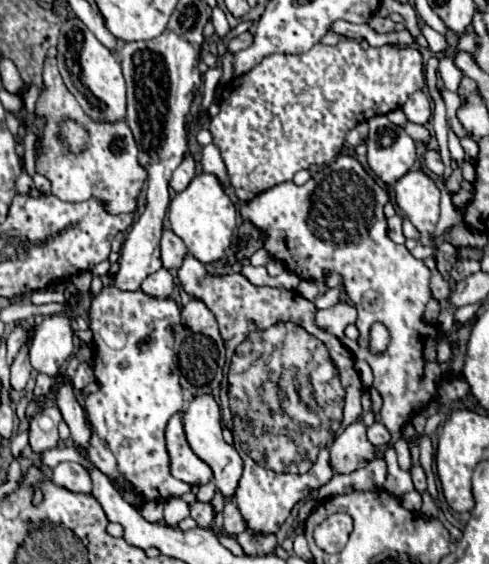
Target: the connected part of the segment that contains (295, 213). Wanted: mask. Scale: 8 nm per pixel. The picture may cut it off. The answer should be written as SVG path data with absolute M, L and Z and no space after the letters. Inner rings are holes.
M338 155L336 161L330 161L328 165L320 167L312 175L312 179L302 187L288 181L256 195L250 203L242 205L242 217L268 233L264 247L274 255L274 259L280 259L300 279L320 281L324 273L338 273L342 277L344 291L348 293L350 301L358 309L356 327L360 331L358 337L360 351L356 353L356 357L364 359L372 367L374 387L384 399L380 411L382 425L394 437L398 437L402 427L410 421L410 417L434 399L438 381L446 375L446 371L452 369L448 367L448 363L444 365L436 363L438 329L434 325L428 325L422 317L424 307L430 299L430 287L428 287L430 269L422 261L414 259L404 245L396 245L388 237L386 217L382 213L386 203L388 203L388 193L364 171L364 167L352 155ZM374 321L384 323L392 337L386 353L380 357L370 355L368 351L368 329Z

